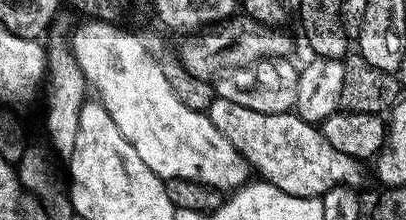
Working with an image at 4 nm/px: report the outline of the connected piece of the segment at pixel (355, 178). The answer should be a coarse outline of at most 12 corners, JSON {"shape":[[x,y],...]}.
{"shape":[[294,112],[205,113],[262,181],[319,200],[364,163]]}

